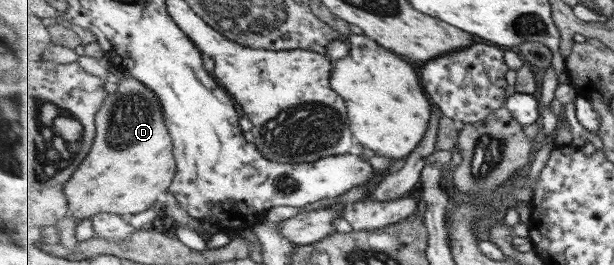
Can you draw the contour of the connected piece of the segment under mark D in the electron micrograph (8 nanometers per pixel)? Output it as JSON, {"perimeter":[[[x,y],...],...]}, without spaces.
{"perimeter":[[[127,73],[116,82],[117,88],[113,93],[108,93],[104,106],[96,115],[97,132],[93,148],[65,186],[69,212],[77,222],[105,212],[123,216],[143,212],[158,202],[157,196],[169,190],[177,175],[175,143],[169,133],[166,113],[159,96],[149,86]]]}

